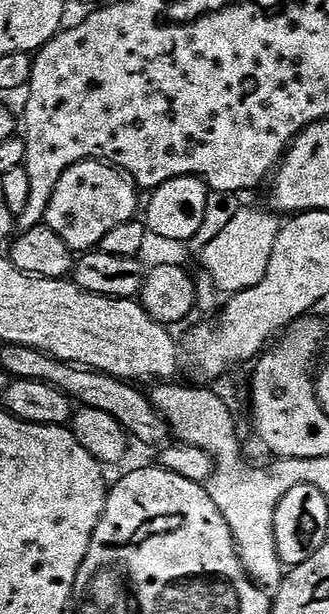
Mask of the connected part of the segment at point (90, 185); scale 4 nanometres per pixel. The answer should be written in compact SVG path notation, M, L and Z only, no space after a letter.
M75 163L60 177L53 189L45 226L53 229L53 233L57 233L57 237L61 237L61 241L65 241L72 252L86 253L98 248L105 233L117 229L117 225L125 225L125 221L140 214L141 199L139 203L138 194L140 192L130 178L110 163Z

